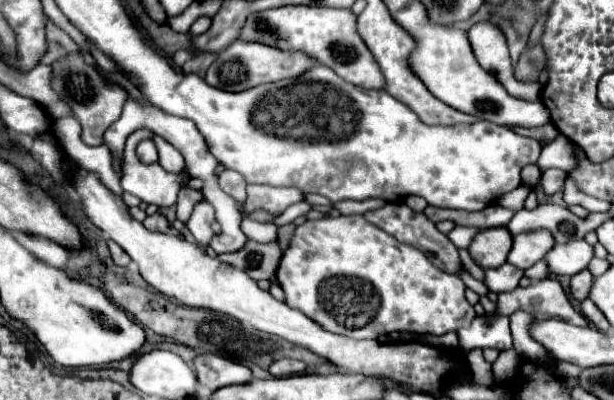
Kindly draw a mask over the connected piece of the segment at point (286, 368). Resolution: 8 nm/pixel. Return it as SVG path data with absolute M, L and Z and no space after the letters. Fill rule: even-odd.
M276 360L270 370L272 376L292 376L292 374L302 374L306 372L306 364L300 360Z

